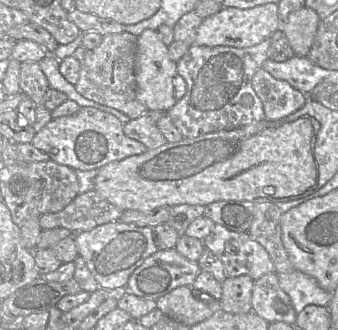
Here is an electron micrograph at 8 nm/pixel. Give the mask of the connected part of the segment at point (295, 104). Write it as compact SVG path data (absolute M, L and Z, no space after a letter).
M263 67L255 72L252 86L263 104L267 120L279 120L296 112L309 98L287 81L273 77Z

